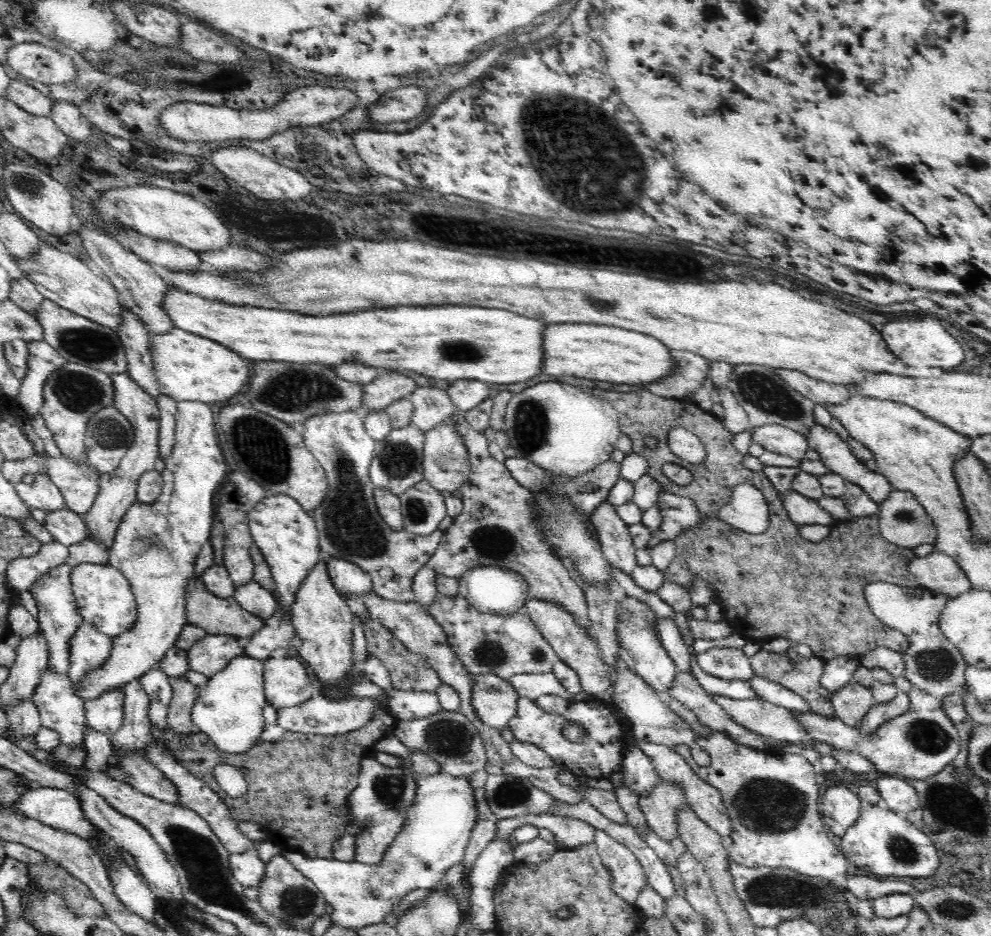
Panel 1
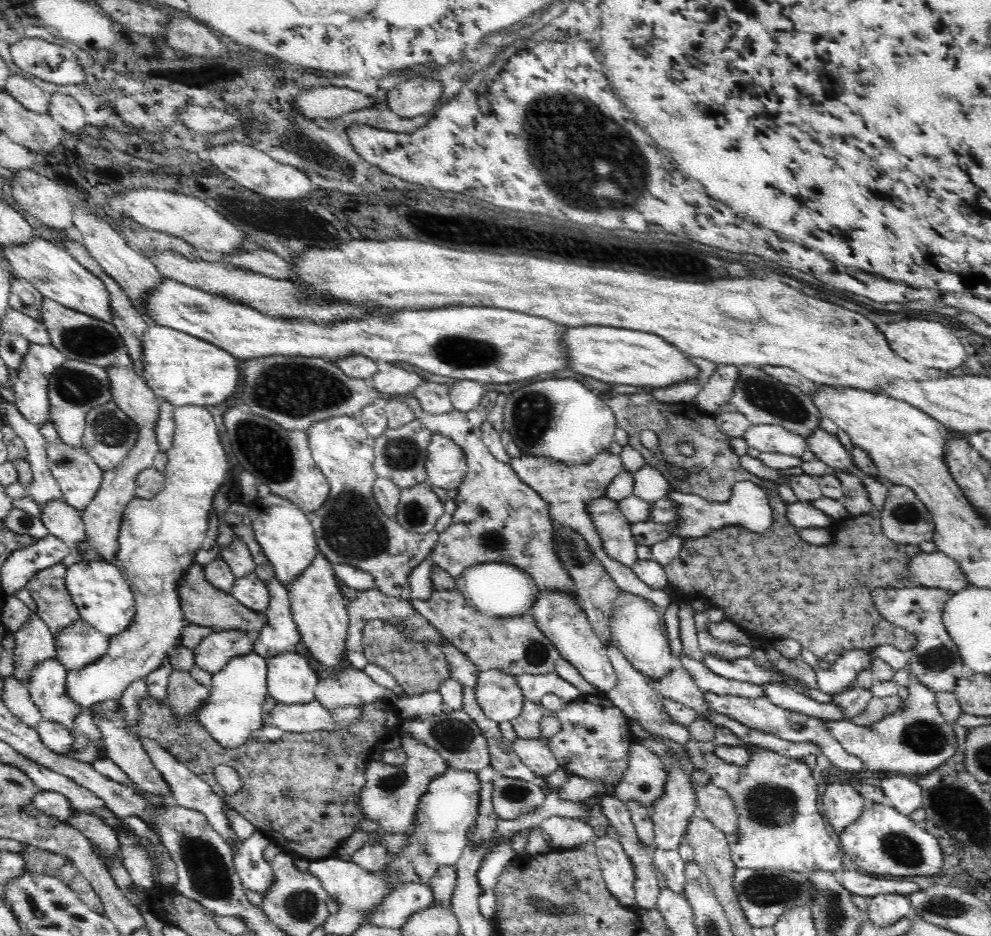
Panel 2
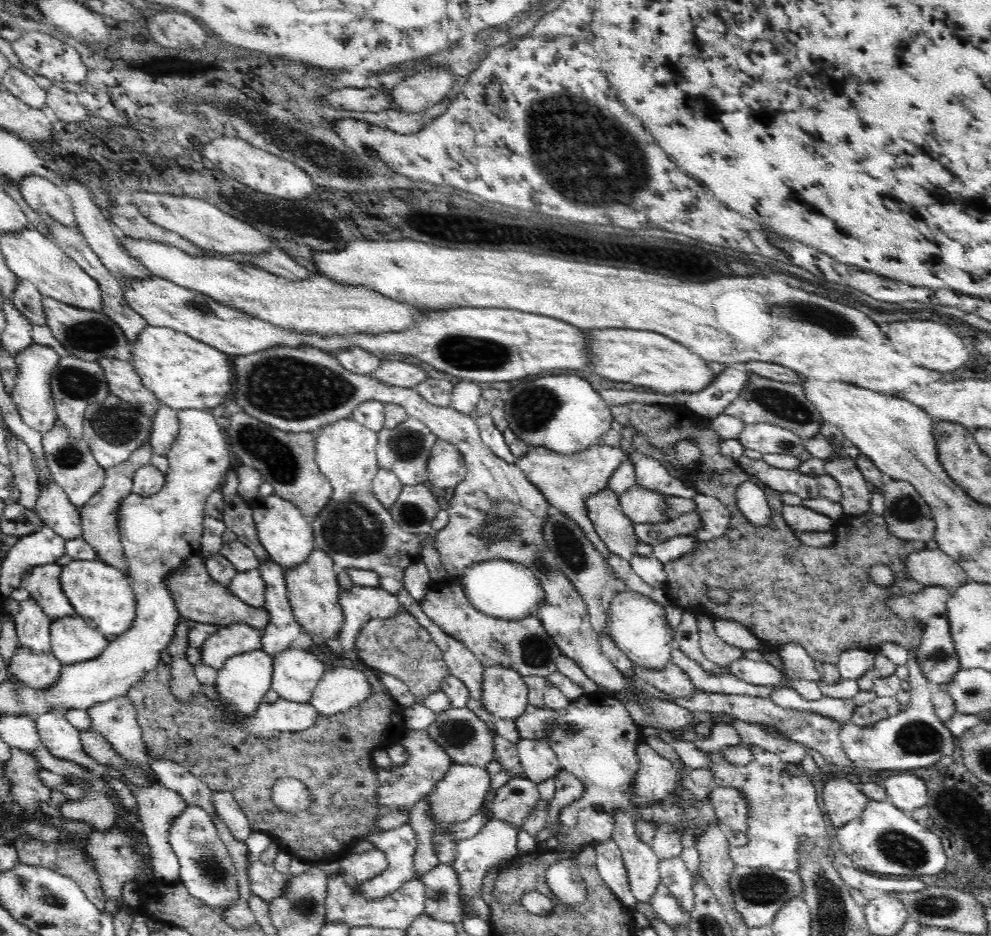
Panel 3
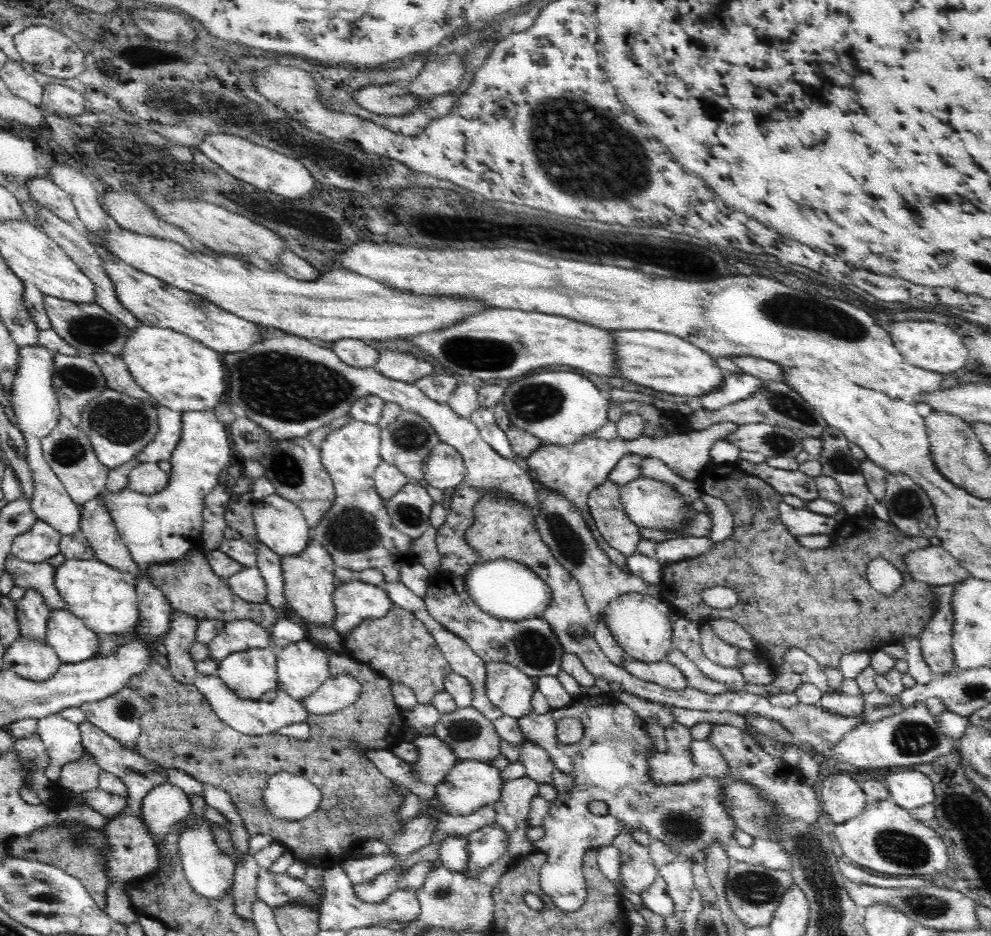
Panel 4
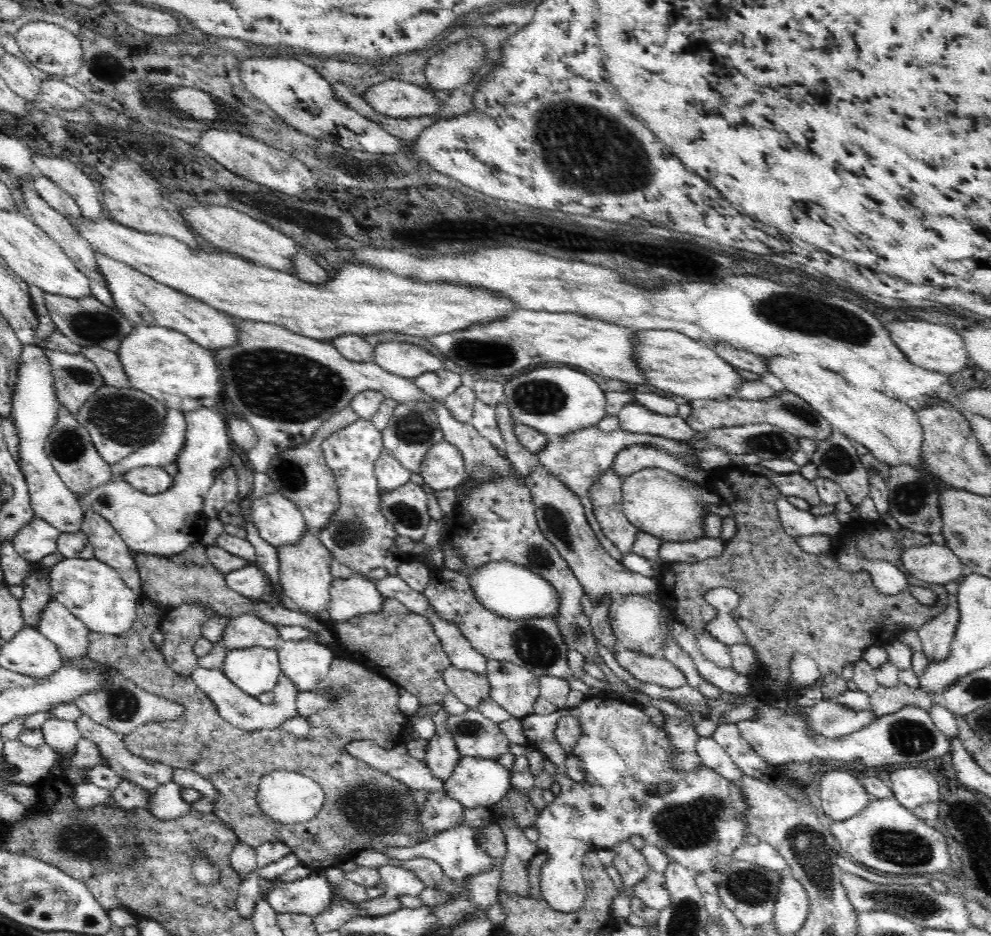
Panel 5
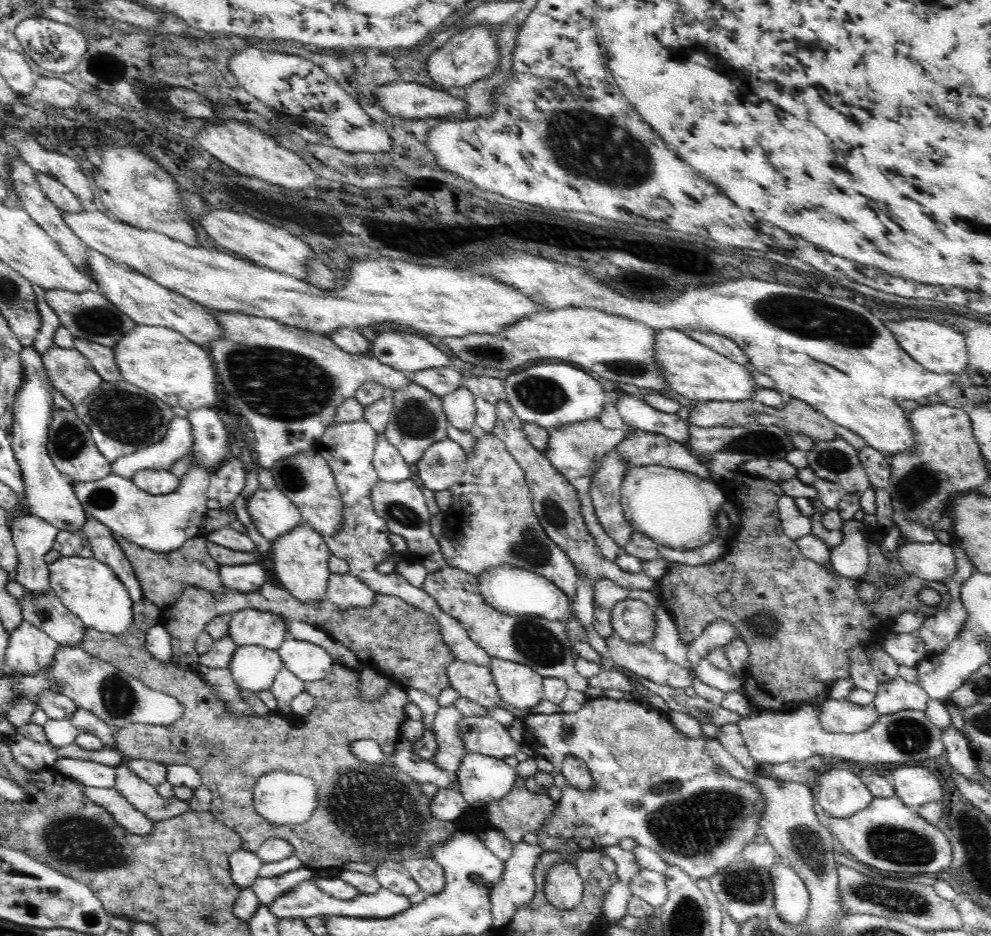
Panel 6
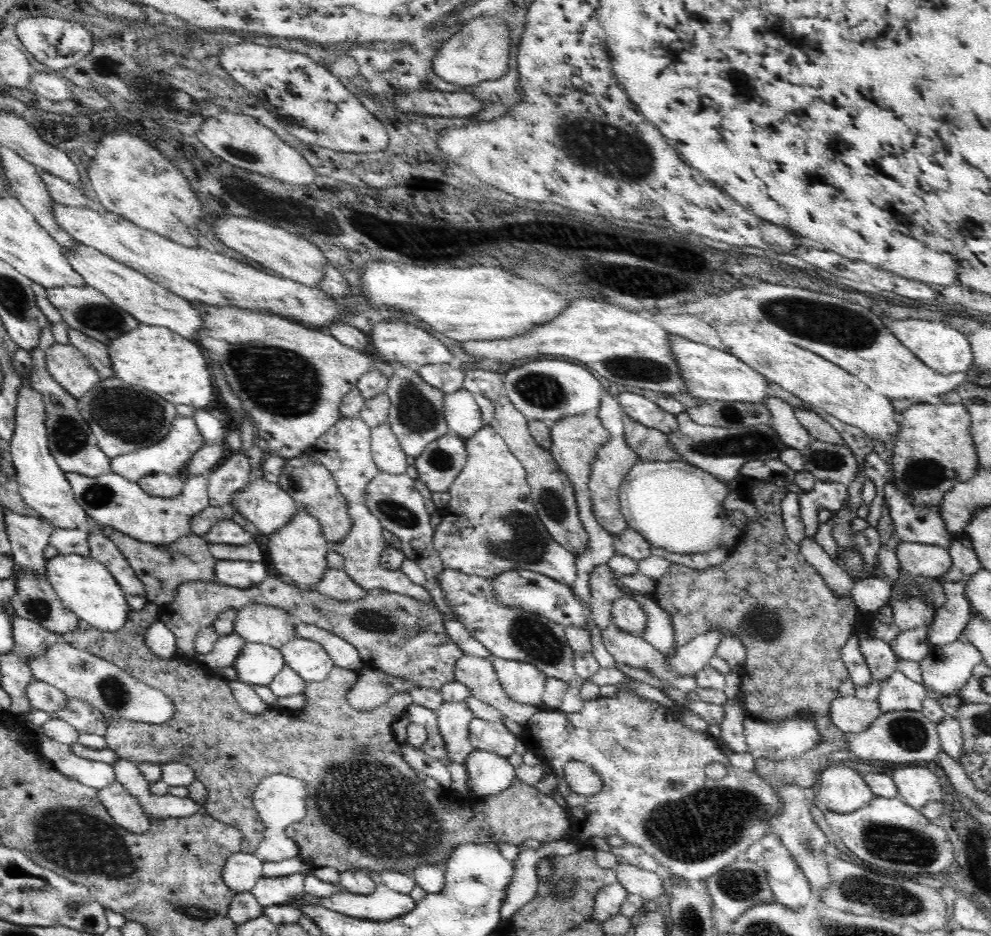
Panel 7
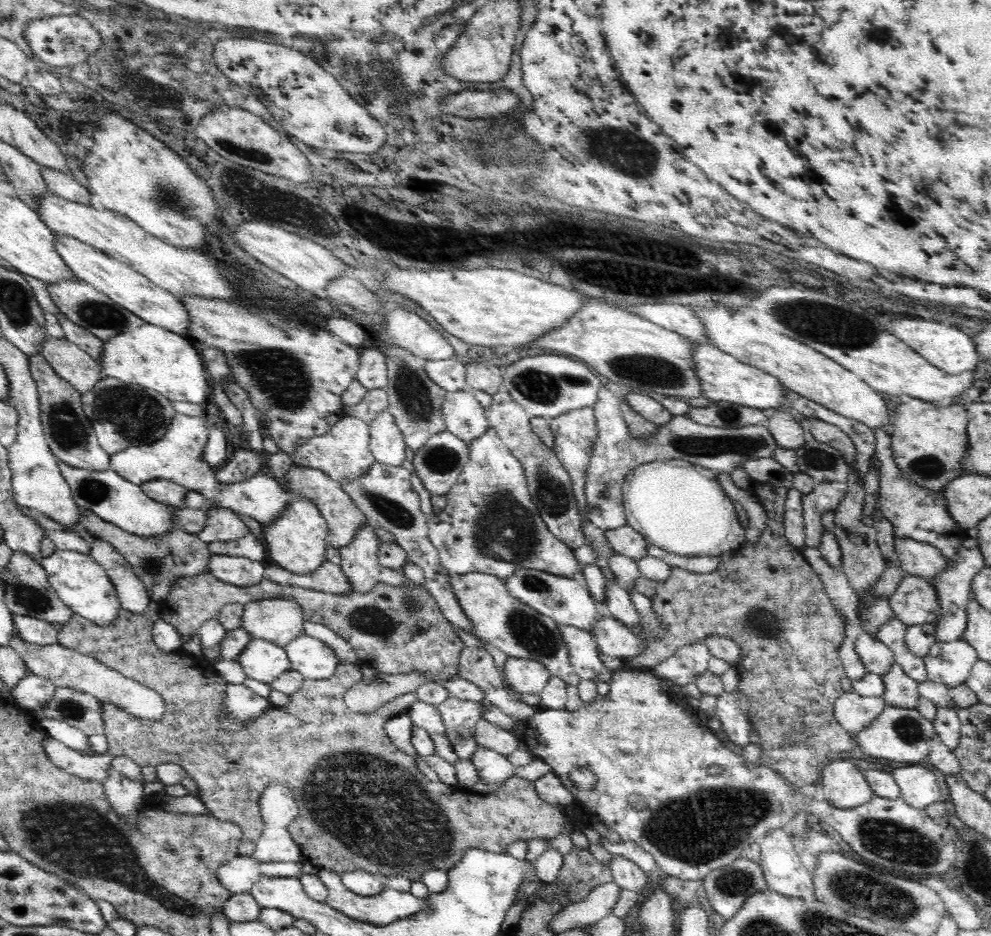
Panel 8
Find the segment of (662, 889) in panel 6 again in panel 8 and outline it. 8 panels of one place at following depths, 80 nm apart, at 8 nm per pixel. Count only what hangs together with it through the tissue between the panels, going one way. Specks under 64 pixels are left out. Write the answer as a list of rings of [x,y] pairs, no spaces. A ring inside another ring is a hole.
[[[614,853],[609,865],[612,869],[613,880],[620,888],[634,890],[638,894],[642,894],[646,889],[646,885],[650,884],[651,876],[624,855]]]

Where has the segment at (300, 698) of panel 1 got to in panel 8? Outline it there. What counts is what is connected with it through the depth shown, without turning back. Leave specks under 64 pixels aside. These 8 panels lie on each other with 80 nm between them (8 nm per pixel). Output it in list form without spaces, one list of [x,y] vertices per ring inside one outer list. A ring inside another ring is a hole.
[[[303,633],[298,638],[292,639],[284,648],[288,653],[293,669],[300,672],[304,679],[328,680],[334,676],[341,664],[337,652],[329,644],[318,637],[308,635],[308,633]]]

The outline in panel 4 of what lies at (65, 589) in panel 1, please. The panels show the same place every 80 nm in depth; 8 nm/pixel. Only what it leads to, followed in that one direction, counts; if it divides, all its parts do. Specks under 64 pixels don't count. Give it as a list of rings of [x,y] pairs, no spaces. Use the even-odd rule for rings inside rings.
[[[12,551],[7,554],[4,566],[5,572],[9,574],[16,586],[25,589],[34,587],[34,589],[42,591],[50,610],[67,609],[54,584],[54,566],[50,566],[46,561],[31,563],[19,559]]]

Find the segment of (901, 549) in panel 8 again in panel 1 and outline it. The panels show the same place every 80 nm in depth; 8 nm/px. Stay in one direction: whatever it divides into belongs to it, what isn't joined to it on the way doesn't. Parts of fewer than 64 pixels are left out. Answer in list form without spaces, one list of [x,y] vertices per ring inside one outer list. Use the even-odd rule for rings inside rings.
[[[933,550],[926,556],[914,557],[909,571],[920,587],[944,593],[948,598],[973,588],[960,565],[946,553]]]

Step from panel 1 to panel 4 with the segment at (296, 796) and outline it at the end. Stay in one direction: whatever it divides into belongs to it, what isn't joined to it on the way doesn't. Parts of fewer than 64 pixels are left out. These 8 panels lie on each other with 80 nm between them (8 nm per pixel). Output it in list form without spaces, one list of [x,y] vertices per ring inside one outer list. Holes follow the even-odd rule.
[[[146,638],[146,647],[150,647],[151,663],[143,672],[130,678],[129,686],[144,696],[144,700],[150,700],[150,704],[154,704],[154,712],[148,712],[140,718],[141,732],[133,748],[139,755],[158,763],[159,766],[183,770],[200,781],[226,791],[249,839],[256,835],[269,836],[272,841],[285,845],[298,861],[307,866],[328,868],[342,865],[364,840],[375,838],[380,842],[392,842],[400,839],[402,832],[406,832],[400,808],[404,806],[407,793],[363,756],[366,747],[392,749],[398,746],[406,732],[407,725],[402,710],[397,706],[393,682],[390,679],[370,669],[366,664],[356,661],[349,653],[333,653],[330,658],[330,675],[334,679],[341,675],[354,678],[360,684],[358,700],[332,714],[311,715],[311,734],[306,740],[277,733],[250,736],[237,732],[220,720],[194,684],[183,684],[176,680],[169,668],[167,657],[156,651],[152,639]],[[282,771],[304,775],[319,788],[323,795],[319,810],[296,821],[280,819],[271,814],[262,799],[263,788],[270,775]]]

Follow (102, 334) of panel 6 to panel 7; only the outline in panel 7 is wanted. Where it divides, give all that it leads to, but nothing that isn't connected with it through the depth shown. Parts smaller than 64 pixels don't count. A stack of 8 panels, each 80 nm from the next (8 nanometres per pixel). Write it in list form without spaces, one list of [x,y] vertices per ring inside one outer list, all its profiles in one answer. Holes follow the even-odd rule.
[[[58,285],[48,289],[50,302],[60,311],[63,321],[71,328],[76,328],[96,341],[110,344],[126,332],[134,331],[139,328],[139,322],[134,319],[128,311],[116,306],[103,292],[84,285]]]

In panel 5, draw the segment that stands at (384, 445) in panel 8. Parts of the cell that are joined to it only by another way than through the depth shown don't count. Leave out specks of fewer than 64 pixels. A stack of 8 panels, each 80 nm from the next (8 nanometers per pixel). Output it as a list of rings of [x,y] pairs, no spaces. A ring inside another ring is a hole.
[[[384,448],[375,460],[374,470],[380,492],[394,490],[398,485],[410,481],[411,472],[392,455],[392,452]]]

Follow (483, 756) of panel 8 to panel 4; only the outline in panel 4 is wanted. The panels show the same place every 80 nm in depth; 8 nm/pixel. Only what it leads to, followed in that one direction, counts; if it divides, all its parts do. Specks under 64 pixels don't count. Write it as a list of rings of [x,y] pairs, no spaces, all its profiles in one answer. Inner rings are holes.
[[[470,759],[459,760],[456,766],[448,772],[446,780],[436,785],[436,798],[449,808],[450,814],[468,815],[475,813],[483,806],[494,806],[498,803],[501,800],[504,784],[502,771],[494,763]]]

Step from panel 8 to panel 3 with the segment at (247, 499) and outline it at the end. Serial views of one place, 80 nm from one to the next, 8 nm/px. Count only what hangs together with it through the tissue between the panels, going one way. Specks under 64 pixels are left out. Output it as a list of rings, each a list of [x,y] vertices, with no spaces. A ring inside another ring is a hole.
[[[161,404],[153,416],[154,433],[149,440],[151,454],[168,456],[170,448],[179,434],[178,413],[173,408]],[[272,494],[268,497],[258,498],[251,503],[251,507],[258,538],[266,548],[268,556],[282,565],[284,571],[286,567],[306,560],[313,549],[313,527],[294,503]]]

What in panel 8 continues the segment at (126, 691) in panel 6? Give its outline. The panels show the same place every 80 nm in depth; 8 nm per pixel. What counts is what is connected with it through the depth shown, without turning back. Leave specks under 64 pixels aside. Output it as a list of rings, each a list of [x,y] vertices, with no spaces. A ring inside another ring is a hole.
[[[16,630],[9,634],[7,645],[18,653],[30,672],[50,679],[56,687],[62,686],[63,688],[84,690],[98,698],[101,704],[112,702],[115,706],[132,713],[137,718],[159,720],[162,716],[163,701],[158,693],[154,693],[154,690],[150,688],[142,687],[142,684],[139,684],[136,680],[122,677],[115,671],[100,665],[98,661],[90,656],[80,655],[79,652],[71,651],[57,643],[48,646],[30,643],[24,640],[24,637]]]

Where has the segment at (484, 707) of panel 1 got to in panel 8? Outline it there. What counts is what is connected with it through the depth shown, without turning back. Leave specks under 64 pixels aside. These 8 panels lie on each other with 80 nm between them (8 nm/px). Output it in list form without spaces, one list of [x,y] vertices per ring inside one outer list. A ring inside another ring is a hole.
[[[510,658],[505,669],[504,682],[515,688],[519,695],[540,695],[551,678],[550,670],[534,658]]]

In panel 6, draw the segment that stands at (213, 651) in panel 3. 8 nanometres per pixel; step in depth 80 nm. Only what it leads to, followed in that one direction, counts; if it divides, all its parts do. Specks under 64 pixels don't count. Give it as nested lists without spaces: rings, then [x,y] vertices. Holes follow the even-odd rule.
[[[250,607],[233,613],[228,634],[232,635],[238,646],[255,644],[274,650],[291,638],[288,621],[283,615]]]

